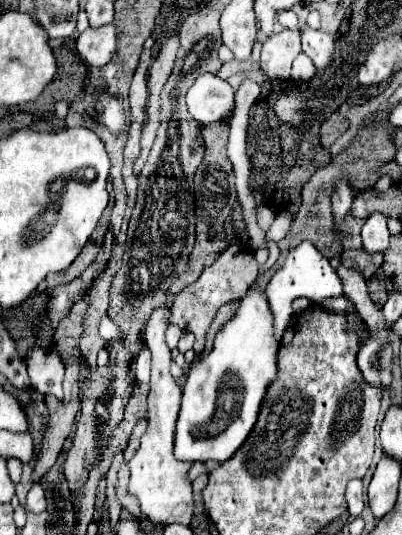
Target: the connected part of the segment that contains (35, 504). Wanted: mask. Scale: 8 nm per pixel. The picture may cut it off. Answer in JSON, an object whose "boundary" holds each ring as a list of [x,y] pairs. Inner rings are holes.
{"boundary":[[[34,483],[34,485],[32,485],[24,507],[26,507],[28,513],[34,513],[34,515],[46,511],[46,497],[44,497],[44,489],[40,487],[40,483]]]}

